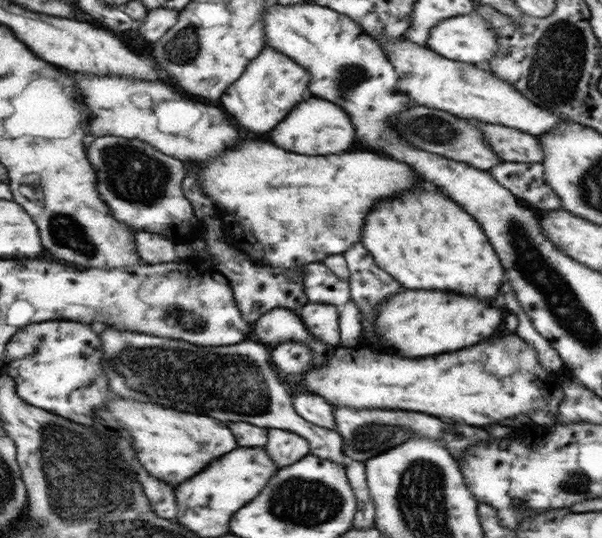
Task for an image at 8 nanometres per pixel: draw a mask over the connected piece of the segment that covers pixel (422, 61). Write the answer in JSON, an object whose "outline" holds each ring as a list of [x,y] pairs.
{"outline":[[[406,37],[394,41],[377,41],[399,75],[400,91],[418,105],[449,111],[469,120],[477,119],[513,127],[534,137],[547,133],[555,125],[567,121],[556,114],[549,114],[548,110],[537,106],[531,99],[525,98],[525,95],[521,96],[521,91],[510,82],[499,78],[484,66],[449,60],[425,45],[411,42]]]}

